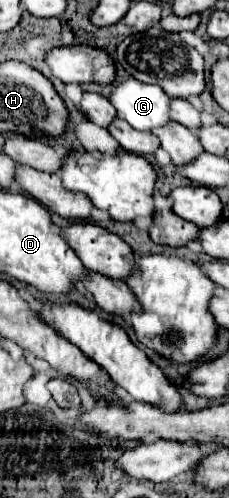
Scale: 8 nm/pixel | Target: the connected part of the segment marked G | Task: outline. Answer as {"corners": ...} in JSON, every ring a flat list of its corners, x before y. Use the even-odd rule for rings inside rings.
{"corners":[[135,78,115,86,111,102,119,118,127,120,137,130,153,130,171,122,171,98,157,84,143,84]]}

